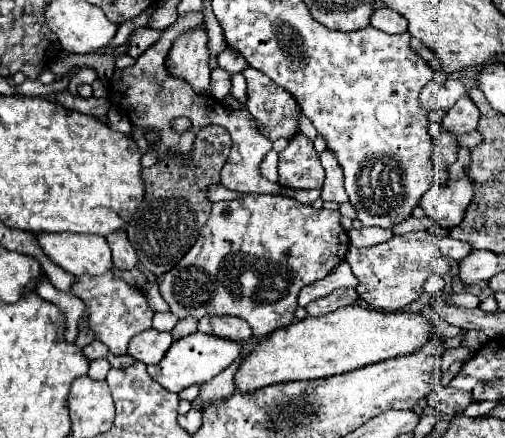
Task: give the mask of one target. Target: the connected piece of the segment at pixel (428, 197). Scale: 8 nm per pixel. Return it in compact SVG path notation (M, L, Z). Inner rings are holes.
M459 148L457 162L447 168L445 186L435 184L421 198L421 208L439 226L445 228L457 226L465 214L465 206L469 206L473 198L473 186L465 172L469 160L471 160L469 150Z

